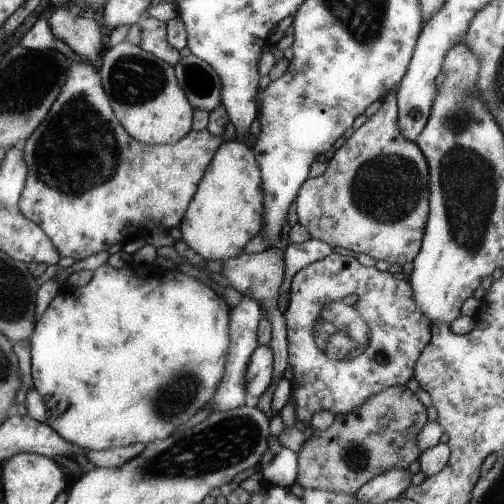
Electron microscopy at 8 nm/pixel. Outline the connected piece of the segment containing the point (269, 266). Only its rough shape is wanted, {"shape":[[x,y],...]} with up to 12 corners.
{"shape":[[283,249],[221,260],[228,284],[271,323],[275,388],[287,368],[286,322],[277,307]]}

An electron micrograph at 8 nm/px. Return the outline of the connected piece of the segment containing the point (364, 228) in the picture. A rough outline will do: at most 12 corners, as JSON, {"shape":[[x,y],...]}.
{"shape":[[396,92],[307,177],[297,224],[333,250],[412,262],[429,169]]}

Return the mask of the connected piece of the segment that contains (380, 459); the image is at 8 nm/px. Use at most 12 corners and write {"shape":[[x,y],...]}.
{"shape":[[380,390],[295,453],[296,483],[353,495],[407,469],[426,408]]}

